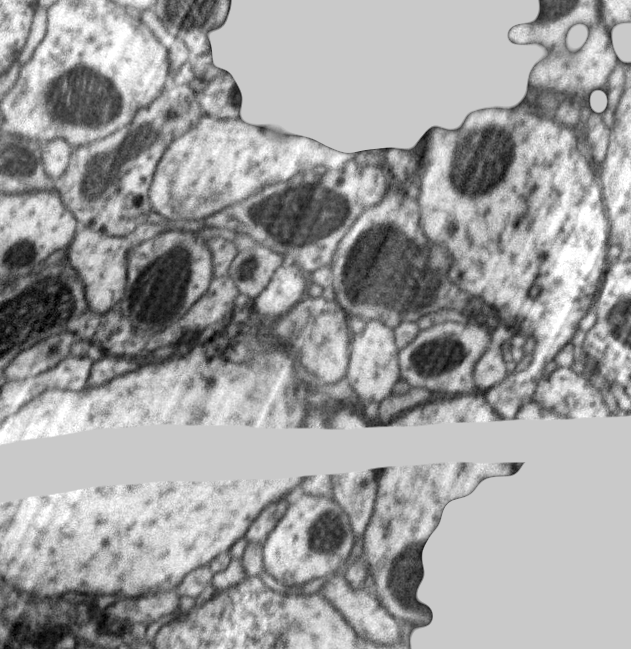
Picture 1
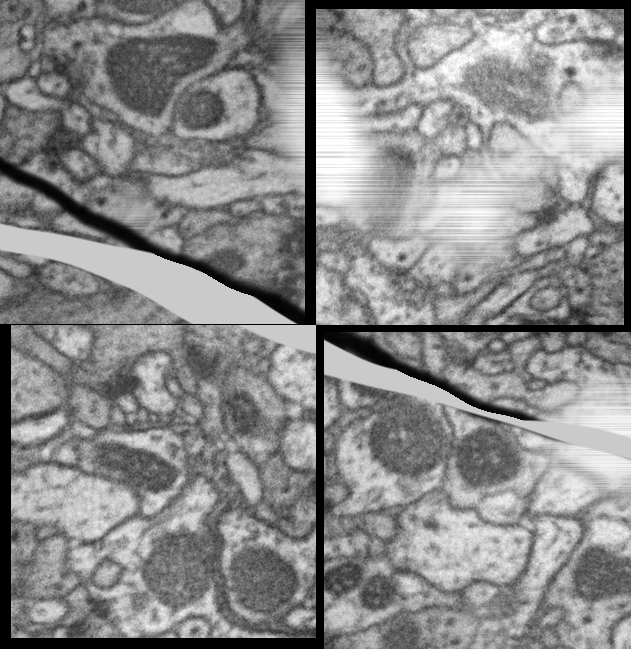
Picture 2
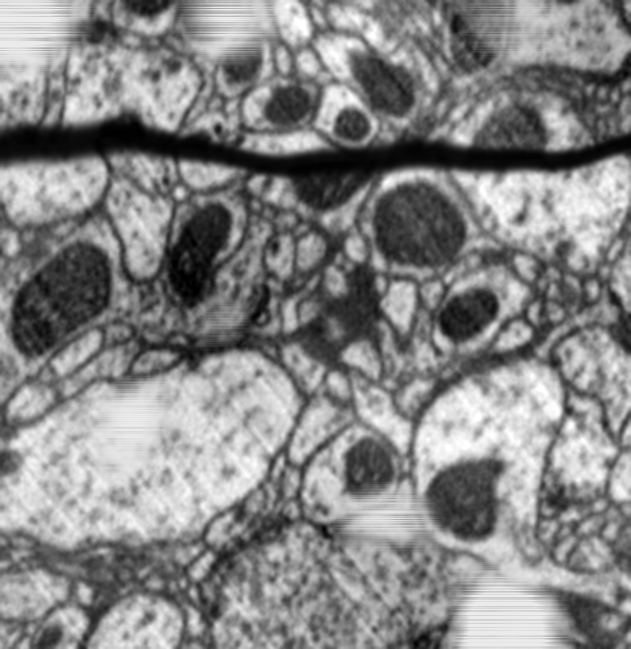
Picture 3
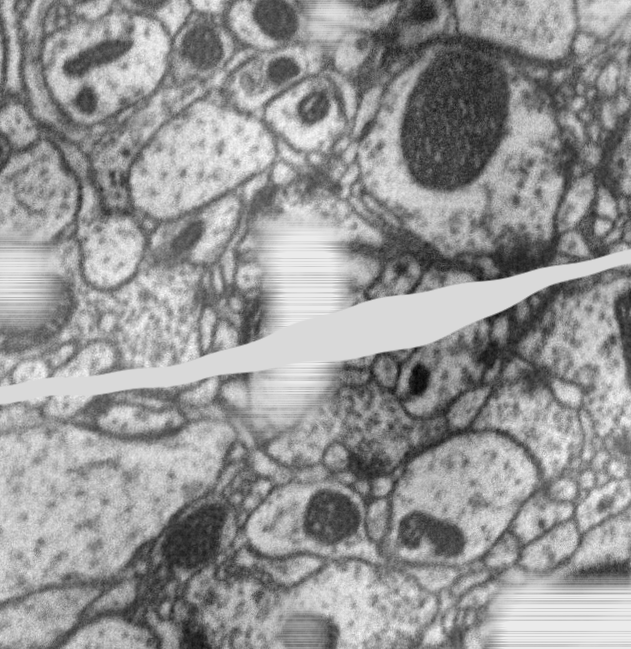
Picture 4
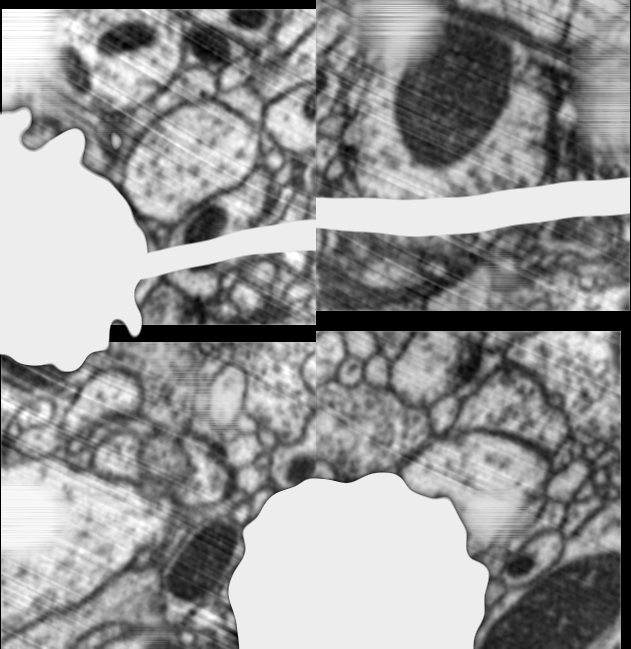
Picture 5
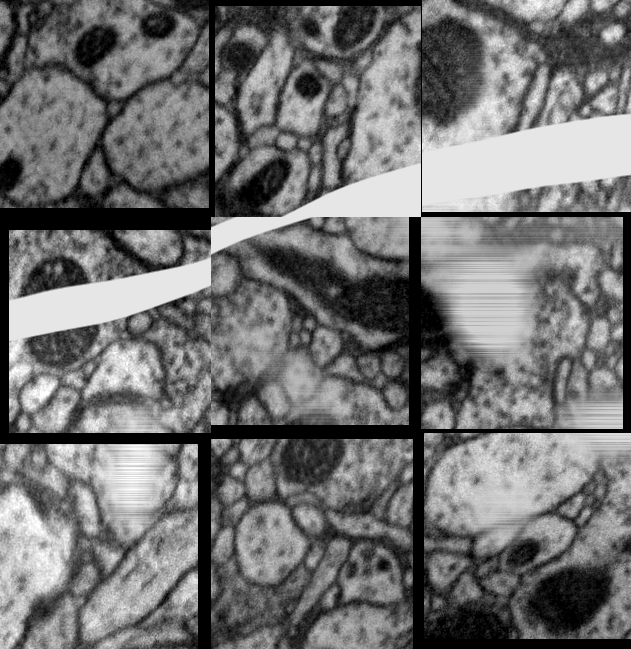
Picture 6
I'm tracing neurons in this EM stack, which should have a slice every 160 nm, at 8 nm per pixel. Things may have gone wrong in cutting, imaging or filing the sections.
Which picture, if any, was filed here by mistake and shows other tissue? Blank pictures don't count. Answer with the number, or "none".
2

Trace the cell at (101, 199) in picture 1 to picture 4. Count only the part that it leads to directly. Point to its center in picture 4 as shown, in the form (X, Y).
(112, 160)

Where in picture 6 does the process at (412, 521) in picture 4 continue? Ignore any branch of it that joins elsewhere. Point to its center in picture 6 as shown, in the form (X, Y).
(517, 473)

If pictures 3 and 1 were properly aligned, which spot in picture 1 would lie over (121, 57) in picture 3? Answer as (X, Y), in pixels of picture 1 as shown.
(101, 17)

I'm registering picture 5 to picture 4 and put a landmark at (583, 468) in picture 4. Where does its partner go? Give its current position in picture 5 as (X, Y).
(572, 471)

